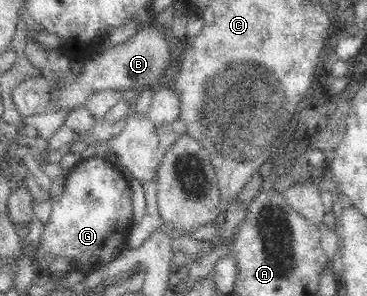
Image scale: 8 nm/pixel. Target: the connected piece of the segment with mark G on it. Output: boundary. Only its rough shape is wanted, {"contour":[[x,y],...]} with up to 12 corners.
{"contour":[[83,159],[50,202],[38,276],[59,258],[81,271],[126,249],[129,176]]}

